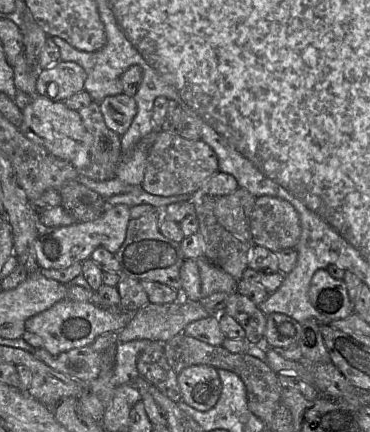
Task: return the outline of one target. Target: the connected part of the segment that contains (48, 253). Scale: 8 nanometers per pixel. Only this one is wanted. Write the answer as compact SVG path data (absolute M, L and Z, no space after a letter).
M108 205L102 216L96 220L55 228L42 228L41 235L35 242L36 261L39 268L63 269L75 263L82 263L99 247L115 254L125 240L130 219L129 206Z

